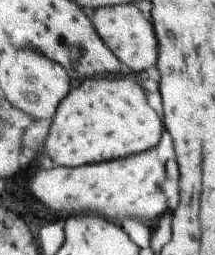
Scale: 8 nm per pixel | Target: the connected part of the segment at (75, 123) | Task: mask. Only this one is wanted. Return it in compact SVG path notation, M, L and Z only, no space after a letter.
M86 78L60 103L45 140L55 166L76 168L126 158L153 149L163 135L163 121L135 81Z

